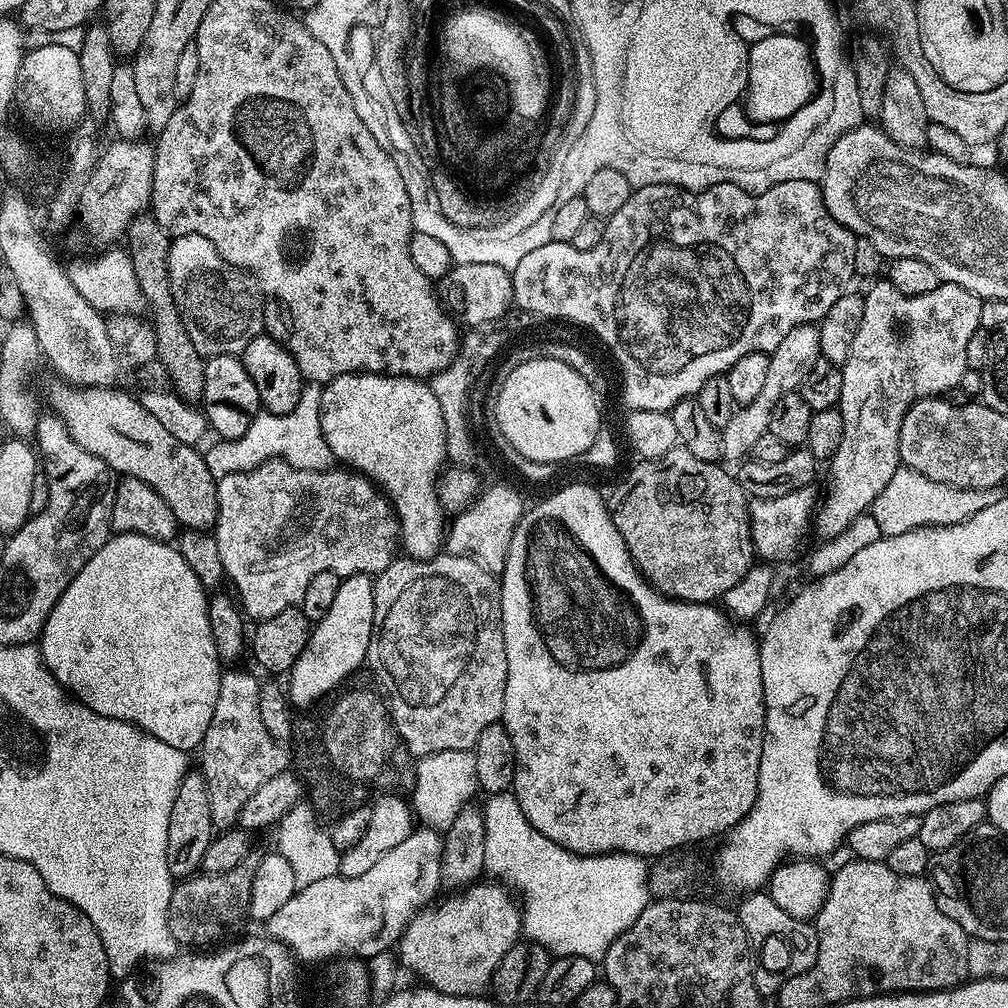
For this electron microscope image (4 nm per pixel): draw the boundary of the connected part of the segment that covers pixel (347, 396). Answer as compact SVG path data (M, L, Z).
M375 372L339 376L323 385L320 426L333 457L367 476L388 497L400 524L398 540L403 551L405 548L413 560L433 560L441 555L446 513L440 506L437 481L447 461L446 424L431 383Z

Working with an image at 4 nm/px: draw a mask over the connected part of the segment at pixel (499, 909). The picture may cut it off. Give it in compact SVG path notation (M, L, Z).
M476 882L465 887L454 900L445 904L429 906L417 912L408 923L408 929L398 941L398 960L416 976L421 976L423 983L442 994L451 996L480 996L483 988L492 983L494 970L502 962L506 950L510 950L522 936L522 914L515 899L497 883Z

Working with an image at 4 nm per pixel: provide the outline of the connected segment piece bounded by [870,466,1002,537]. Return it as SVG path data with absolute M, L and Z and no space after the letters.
M899 467L886 482L882 494L874 498L870 514L874 522L878 522L881 537L906 534L915 528L934 526L950 526L958 522L966 522L978 510L986 510L986 506L994 506L1002 495L999 487L995 488L955 488L946 482L934 482L934 478L926 478L926 474L918 474L913 468Z

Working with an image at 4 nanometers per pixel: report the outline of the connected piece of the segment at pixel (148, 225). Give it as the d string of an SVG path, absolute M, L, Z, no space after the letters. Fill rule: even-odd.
M150 214L132 217L126 233L126 251L134 266L134 278L138 278L140 295L143 303L148 303L147 315L156 332L156 358L162 362L168 375L171 391L180 396L187 404L199 405L204 399L204 362L205 357L194 350L194 342L190 342L190 334L186 334L186 326L182 326L182 318L178 314L178 306L174 306L174 298L168 285L168 246L170 237L162 226Z

